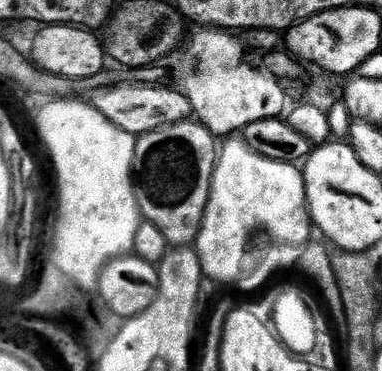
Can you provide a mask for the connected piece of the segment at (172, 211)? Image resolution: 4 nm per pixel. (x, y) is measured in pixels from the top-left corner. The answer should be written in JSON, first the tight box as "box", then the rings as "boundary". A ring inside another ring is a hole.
{"box":[133,120,216,248],"boundary":[[[186,120],[175,123],[169,128],[157,128],[157,132],[138,135],[135,143],[135,173],[133,177],[139,212],[146,221],[157,224],[157,228],[161,228],[168,247],[187,248],[198,238],[199,229],[205,216],[205,208],[209,204],[216,157],[216,135],[211,134],[209,128],[205,128],[198,120]]]}

